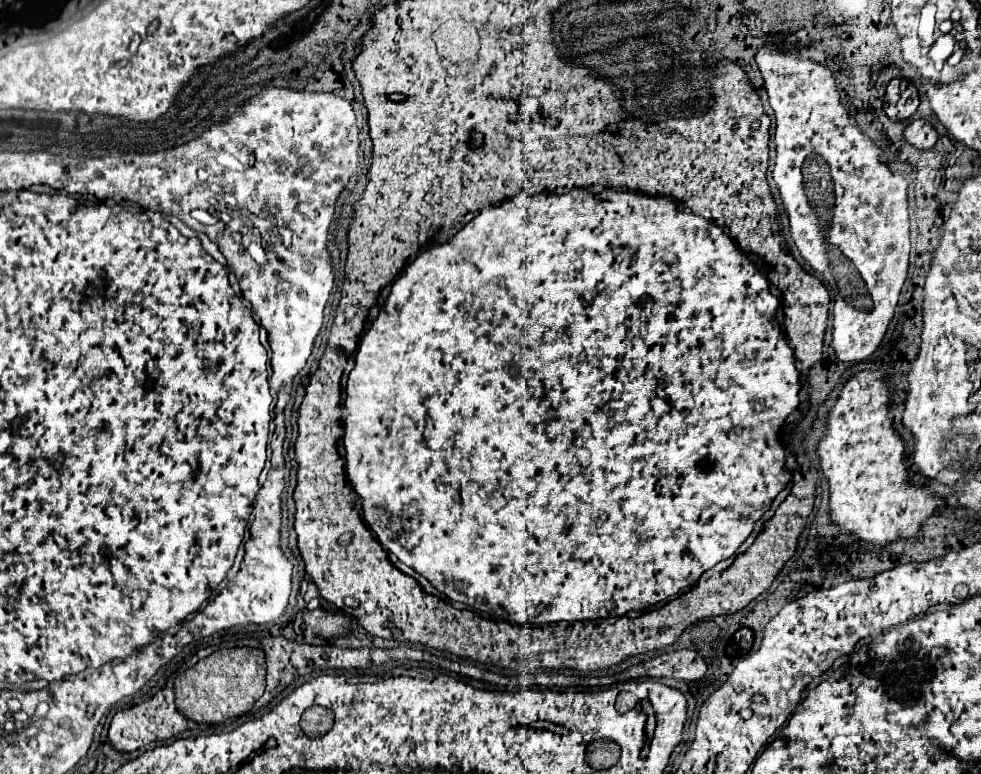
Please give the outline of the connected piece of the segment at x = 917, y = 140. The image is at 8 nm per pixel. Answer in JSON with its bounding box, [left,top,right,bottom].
[905,119,937,149]

